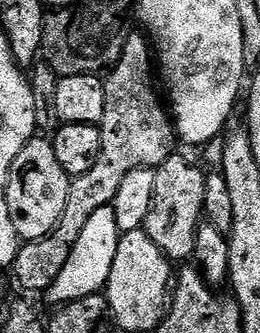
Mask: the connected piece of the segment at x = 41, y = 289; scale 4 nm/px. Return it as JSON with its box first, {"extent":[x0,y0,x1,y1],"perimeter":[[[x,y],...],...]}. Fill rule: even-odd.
{"extent":[16,31,177,294],"perimeter":[[[133,31],[128,36],[118,63],[113,65],[107,74],[104,90],[106,115],[102,115],[99,124],[102,151],[98,155],[98,163],[94,163],[94,167],[90,167],[86,175],[78,175],[69,180],[66,211],[62,211],[62,219],[58,227],[54,227],[52,234],[37,241],[23,242],[20,250],[16,252],[16,281],[28,293],[47,294],[48,289],[64,270],[70,251],[73,250],[74,243],[78,242],[90,215],[102,207],[111,205],[118,195],[118,187],[122,187],[122,179],[126,179],[130,171],[156,170],[169,156],[177,152],[176,126],[169,106],[158,88],[158,77],[154,72],[153,46],[143,32]]]}

